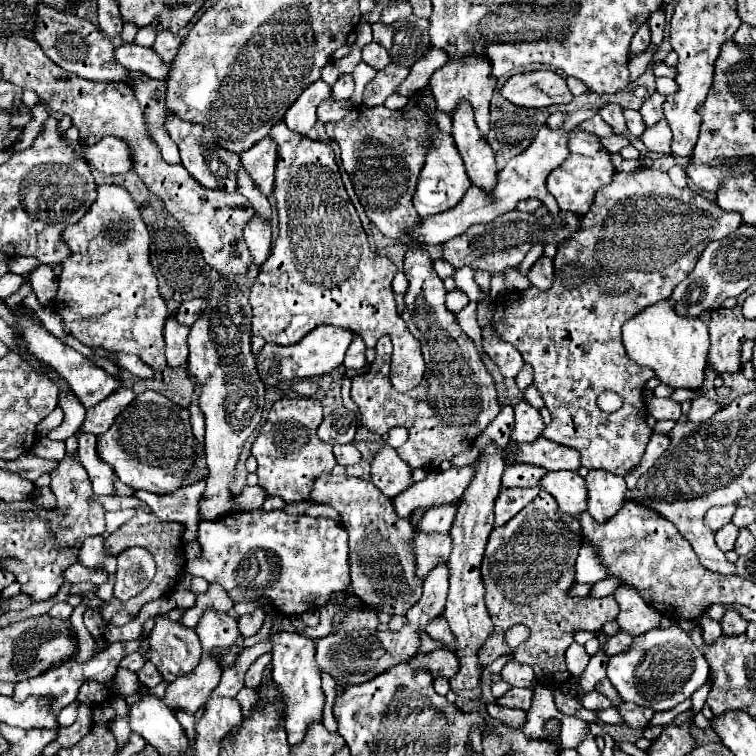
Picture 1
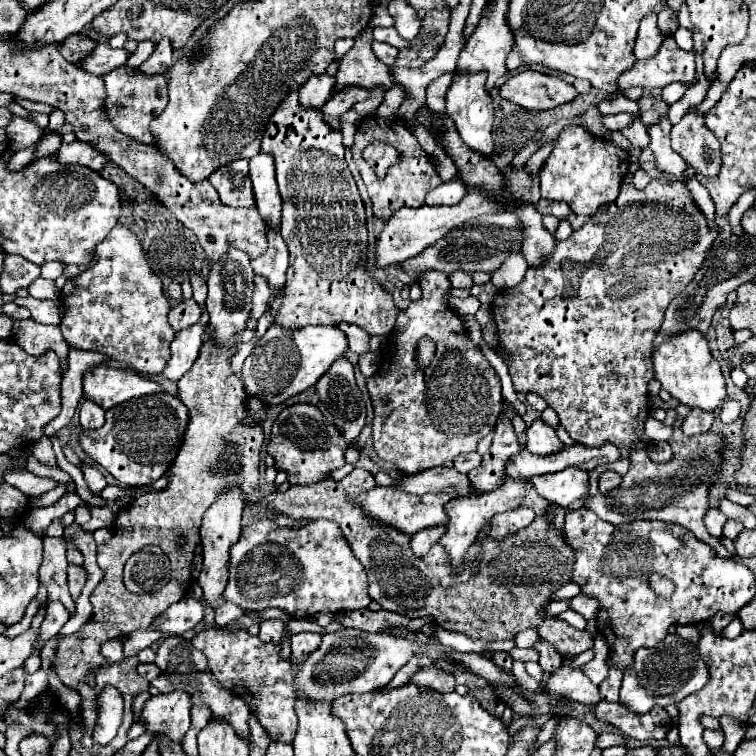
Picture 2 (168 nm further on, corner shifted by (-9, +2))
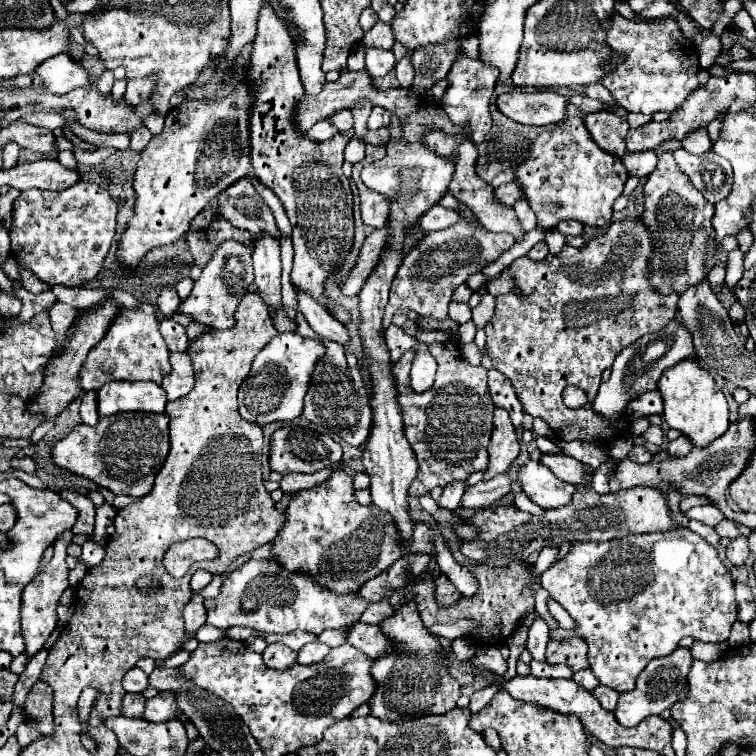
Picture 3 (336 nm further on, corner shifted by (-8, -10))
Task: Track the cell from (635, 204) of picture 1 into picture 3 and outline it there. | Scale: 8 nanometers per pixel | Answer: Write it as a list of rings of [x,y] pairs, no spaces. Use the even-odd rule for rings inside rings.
[[[626,216],[624,220],[612,222],[606,230],[602,230],[600,234],[596,234],[596,236],[594,236],[586,246],[582,246],[582,248],[574,248],[574,246],[568,246],[568,244],[566,244],[560,254],[548,254],[544,260],[538,260],[538,262],[536,262],[536,260],[530,260],[528,256],[522,256],[522,258],[514,260],[514,264],[510,266],[510,270],[512,270],[512,274],[514,274],[514,278],[516,278],[516,286],[520,288],[520,294],[516,294],[516,296],[514,296],[514,294],[506,294],[506,296],[496,298],[494,316],[490,318],[490,322],[488,322],[486,328],[484,328],[484,330],[486,330],[486,336],[488,336],[486,346],[488,346],[488,350],[490,350],[494,368],[500,370],[500,372],[512,382],[512,386],[514,386],[514,390],[516,390],[516,396],[518,396],[518,400],[522,402],[524,412],[530,414],[530,416],[538,416],[538,418],[546,420],[548,426],[552,428],[552,432],[554,432],[556,436],[560,436],[562,440],[584,440],[584,442],[600,444],[602,448],[610,448],[616,440],[626,438],[626,436],[630,436],[630,432],[632,432],[632,428],[630,428],[632,422],[630,422],[630,418],[628,418],[626,414],[616,414],[616,416],[608,418],[608,416],[604,416],[604,414],[594,412],[592,402],[594,402],[596,392],[598,392],[598,388],[600,388],[602,370],[612,368],[614,358],[616,358],[624,348],[628,348],[630,344],[634,344],[640,336],[644,336],[644,334],[648,334],[648,332],[660,332],[660,328],[664,328],[664,326],[674,318],[674,314],[676,314],[676,306],[678,306],[680,294],[672,292],[672,294],[668,294],[668,296],[662,296],[662,294],[656,292],[656,288],[654,288],[652,282],[650,282],[652,270],[650,270],[648,264],[650,264],[652,252],[654,252],[654,240],[652,240],[652,234],[650,234],[648,226],[644,224],[642,216]],[[566,386],[578,386],[578,388],[582,388],[582,390],[586,392],[586,396],[588,396],[588,402],[586,402],[582,408],[578,408],[578,410],[566,408],[564,402],[562,402],[562,390],[564,390]]]

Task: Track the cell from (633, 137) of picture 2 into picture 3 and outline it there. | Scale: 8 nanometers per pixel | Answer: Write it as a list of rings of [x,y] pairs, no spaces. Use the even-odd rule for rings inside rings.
[[[644,150],[644,152],[626,152],[622,156],[622,164],[626,166],[626,170],[634,176],[648,176],[654,168],[656,168],[656,154],[652,150]]]

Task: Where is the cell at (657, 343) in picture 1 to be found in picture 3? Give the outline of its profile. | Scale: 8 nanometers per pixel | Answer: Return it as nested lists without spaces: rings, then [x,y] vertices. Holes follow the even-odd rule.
[[[684,358],[680,364],[668,368],[658,380],[658,390],[664,400],[664,420],[670,428],[676,428],[682,434],[686,434],[694,446],[704,448],[728,430],[726,398],[716,388],[712,374],[704,370],[694,358]]]

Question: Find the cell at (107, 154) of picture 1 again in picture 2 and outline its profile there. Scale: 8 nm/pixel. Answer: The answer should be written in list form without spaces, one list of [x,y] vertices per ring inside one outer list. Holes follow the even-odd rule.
[[[75,140],[71,144],[61,144],[55,158],[61,166],[87,166],[97,172],[103,168],[103,164],[107,160],[95,146],[79,142],[79,140]]]

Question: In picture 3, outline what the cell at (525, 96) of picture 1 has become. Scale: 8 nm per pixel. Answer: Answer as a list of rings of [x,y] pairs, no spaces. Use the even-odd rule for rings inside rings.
[[[506,92],[500,94],[496,106],[502,114],[518,124],[546,126],[566,118],[568,98],[558,92]]]

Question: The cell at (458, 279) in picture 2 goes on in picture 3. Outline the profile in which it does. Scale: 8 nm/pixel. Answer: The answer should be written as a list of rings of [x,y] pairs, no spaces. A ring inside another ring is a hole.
[[[450,302],[450,318],[454,322],[458,322],[458,324],[468,322],[472,318],[468,304],[464,304],[464,302]]]

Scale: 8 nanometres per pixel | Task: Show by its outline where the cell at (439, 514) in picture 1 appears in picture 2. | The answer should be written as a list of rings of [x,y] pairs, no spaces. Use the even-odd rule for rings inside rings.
[[[445,526],[425,528],[425,530],[417,532],[417,534],[413,534],[413,536],[411,536],[411,542],[409,542],[409,544],[411,544],[411,550],[413,550],[413,556],[417,556],[417,558],[425,556],[425,554],[431,550],[431,546],[439,542],[439,538],[441,538],[443,534],[445,534]]]

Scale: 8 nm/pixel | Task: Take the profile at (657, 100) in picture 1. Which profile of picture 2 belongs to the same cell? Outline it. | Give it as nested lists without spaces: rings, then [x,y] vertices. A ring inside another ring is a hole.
[[[661,118],[657,124],[649,126],[649,136],[651,136],[649,148],[655,154],[655,166],[659,172],[685,180],[687,162],[677,152],[673,152],[669,142],[669,132],[671,132],[671,122],[667,118]]]

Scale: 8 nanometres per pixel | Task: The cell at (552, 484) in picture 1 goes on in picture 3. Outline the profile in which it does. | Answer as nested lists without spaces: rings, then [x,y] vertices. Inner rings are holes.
[[[530,460],[520,468],[520,478],[524,494],[544,510],[548,508],[560,508],[564,504],[572,502],[572,496],[576,492],[574,484],[568,484],[564,480],[558,480],[556,474],[552,474],[550,468],[544,468],[544,464]]]

